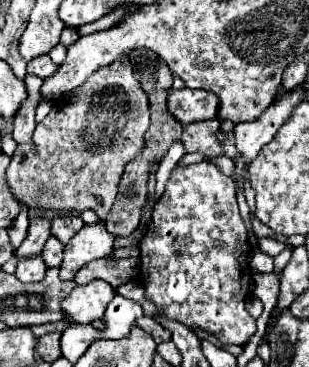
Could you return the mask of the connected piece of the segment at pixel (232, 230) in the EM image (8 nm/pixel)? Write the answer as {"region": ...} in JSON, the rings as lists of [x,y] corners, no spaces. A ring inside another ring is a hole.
{"region":[[[199,162],[191,166],[175,166],[171,170],[165,192],[153,210],[153,220],[141,240],[139,280],[145,286],[147,298],[151,298],[161,312],[157,316],[183,322],[185,326],[197,326],[217,336],[223,344],[247,344],[255,334],[255,318],[245,310],[245,298],[251,292],[247,228],[239,216],[235,184],[215,164]]]}

